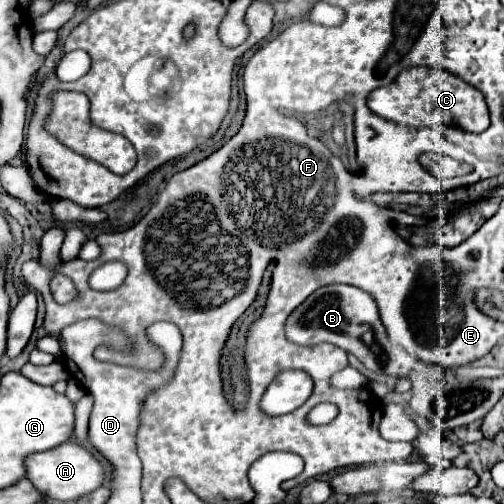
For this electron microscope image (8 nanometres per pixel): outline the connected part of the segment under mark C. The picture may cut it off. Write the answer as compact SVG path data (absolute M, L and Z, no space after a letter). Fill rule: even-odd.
M415 66L410 70L404 70L388 86L372 90L368 96L368 107L382 118L388 118L388 120L394 120L396 124L412 126L412 128L458 126L464 132L482 134L490 126L488 108L480 90L472 88L470 84L466 84L458 76L452 76L446 70L427 66Z

